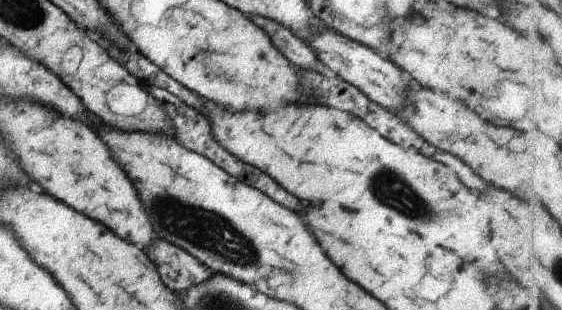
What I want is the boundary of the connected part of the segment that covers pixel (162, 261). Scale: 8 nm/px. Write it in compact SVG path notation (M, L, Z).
M164 239L154 240L154 244L144 250L148 258L156 264L162 282L173 292L183 293L190 290L192 286L202 284L214 274L208 266Z

